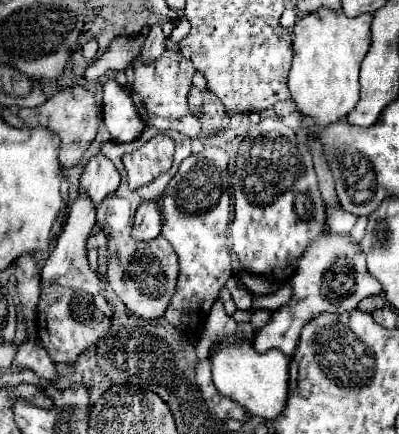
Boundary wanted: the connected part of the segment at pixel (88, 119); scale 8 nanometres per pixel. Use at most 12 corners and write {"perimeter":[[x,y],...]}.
{"perimeter":[[68,86],[34,108],[28,126],[60,136],[60,166],[94,141],[102,108],[84,86]]}

